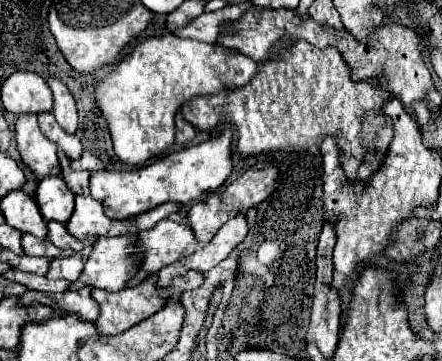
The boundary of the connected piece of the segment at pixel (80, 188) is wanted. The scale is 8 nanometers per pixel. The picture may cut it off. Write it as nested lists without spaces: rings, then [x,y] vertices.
[[[58,150],[58,160],[60,160],[60,166],[62,166],[62,178],[68,184],[68,188],[74,194],[88,194],[90,172],[74,172],[70,168],[70,158],[62,150]]]

